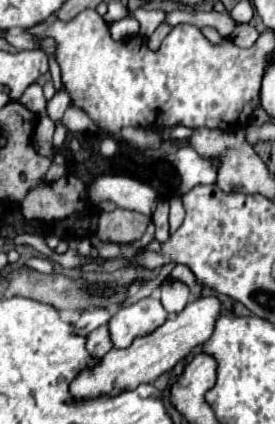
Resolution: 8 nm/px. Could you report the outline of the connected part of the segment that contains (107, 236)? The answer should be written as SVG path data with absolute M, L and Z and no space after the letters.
M115 208L113 212L103 212L99 216L97 236L103 242L135 242L143 236L149 222L151 218L145 214Z

